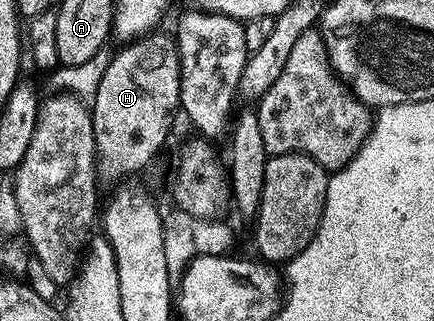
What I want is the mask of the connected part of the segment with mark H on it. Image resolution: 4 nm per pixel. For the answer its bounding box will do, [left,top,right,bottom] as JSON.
[91,32,179,174]

